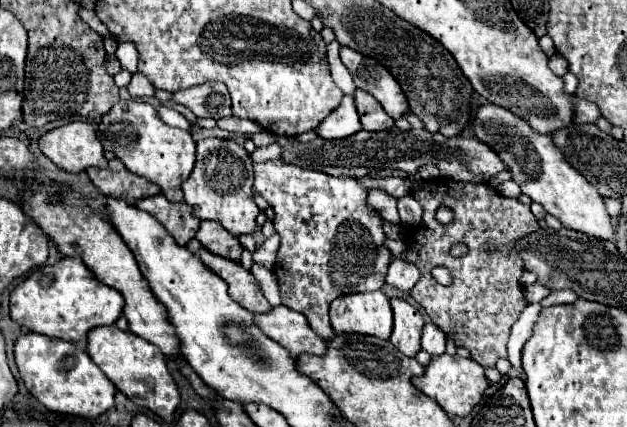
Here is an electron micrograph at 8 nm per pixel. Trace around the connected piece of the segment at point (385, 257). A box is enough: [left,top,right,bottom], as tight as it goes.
[253,160,391,340]

